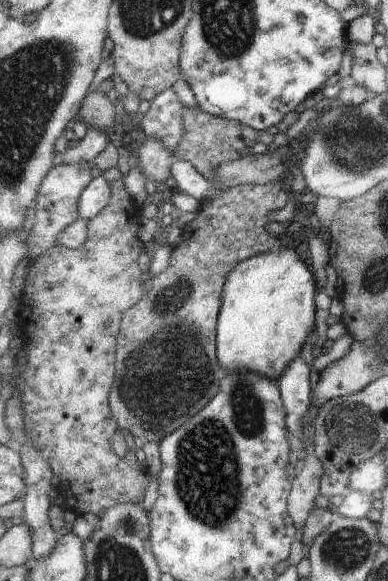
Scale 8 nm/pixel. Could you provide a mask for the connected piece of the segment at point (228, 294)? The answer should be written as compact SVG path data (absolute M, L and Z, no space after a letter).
M278 248L266 254L254 256L236 266L229 275L223 292L221 315L217 327L218 359L226 373L249 371L279 381L289 365L301 355L310 331L316 325L316 293L313 271L300 260L296 250Z

